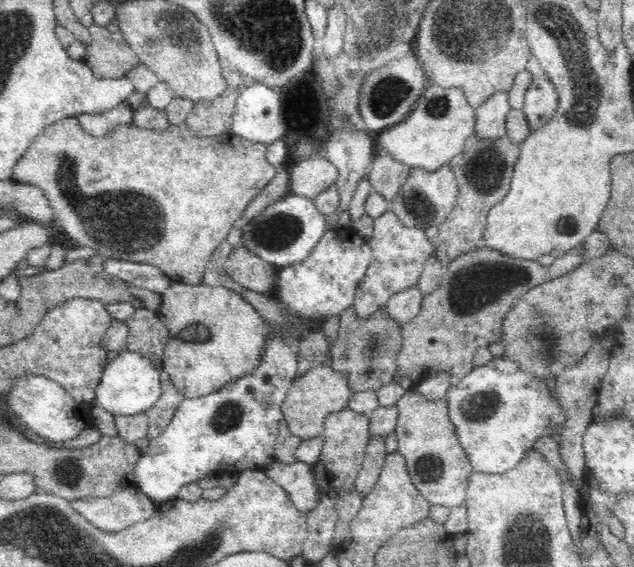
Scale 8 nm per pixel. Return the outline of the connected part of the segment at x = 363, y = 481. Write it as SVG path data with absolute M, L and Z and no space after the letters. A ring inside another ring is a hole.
M372 436L364 452L364 461L357 475L354 488L363 497L376 485L388 455L385 451L385 437Z

